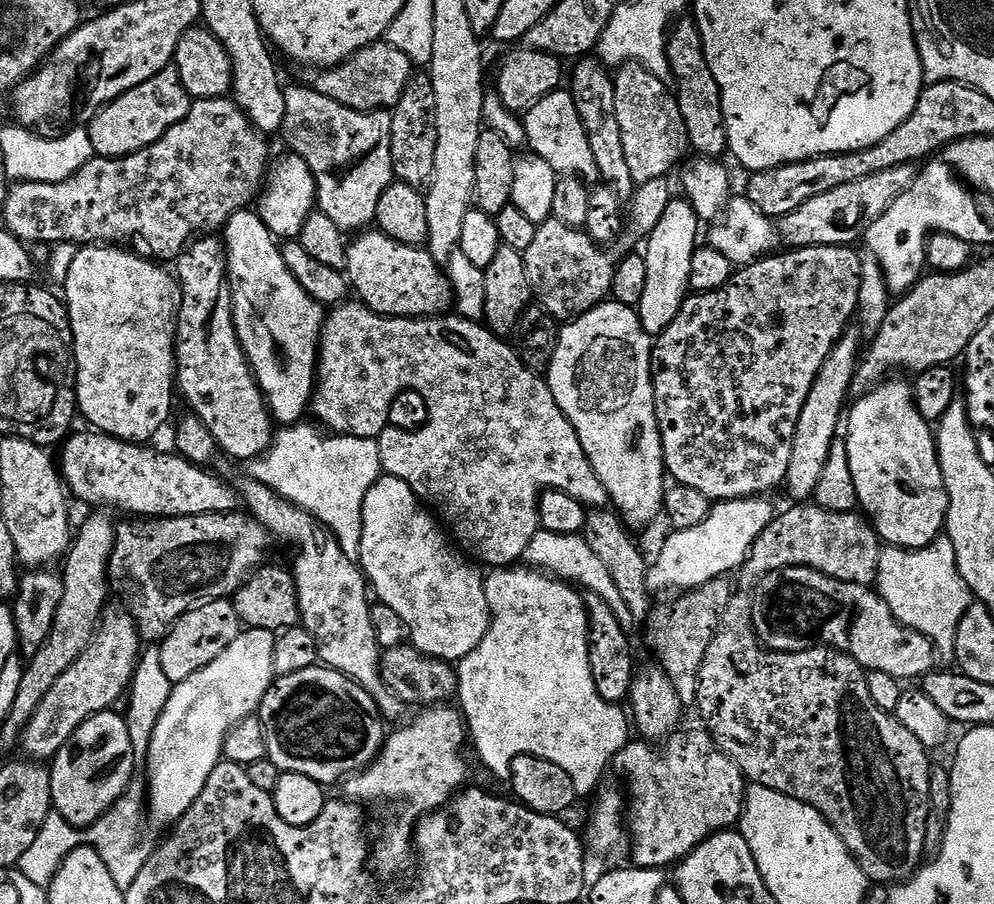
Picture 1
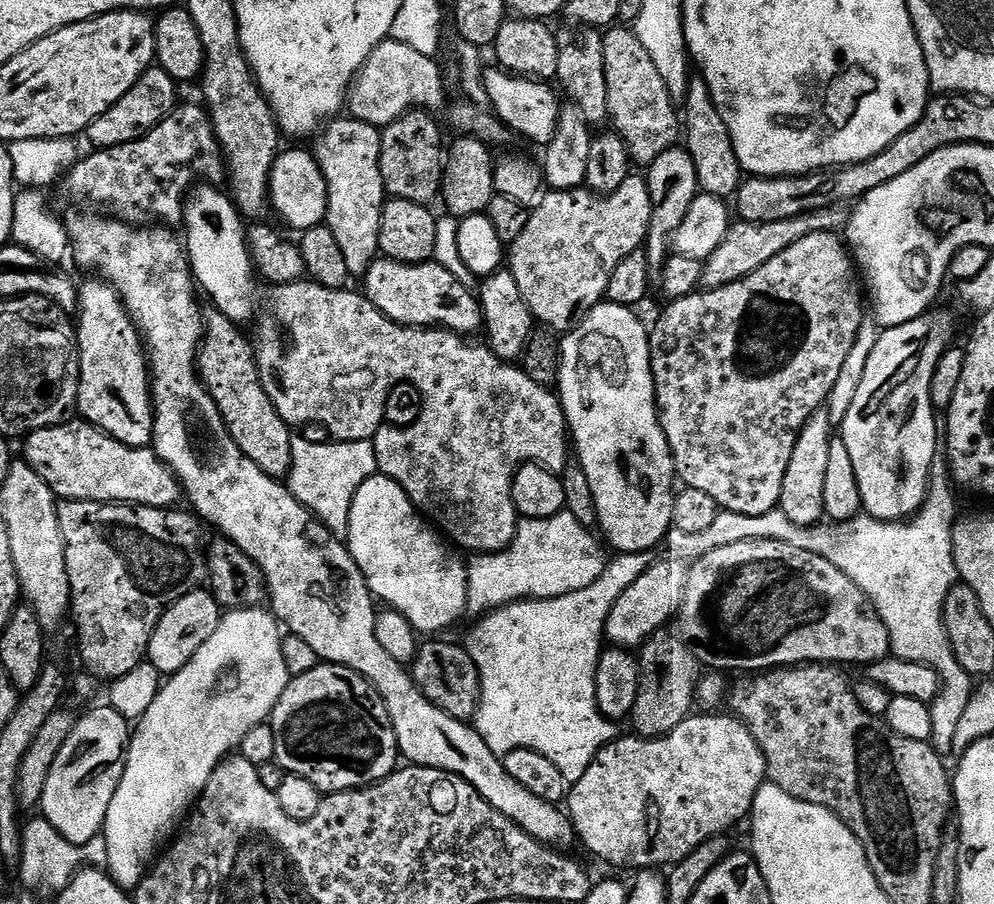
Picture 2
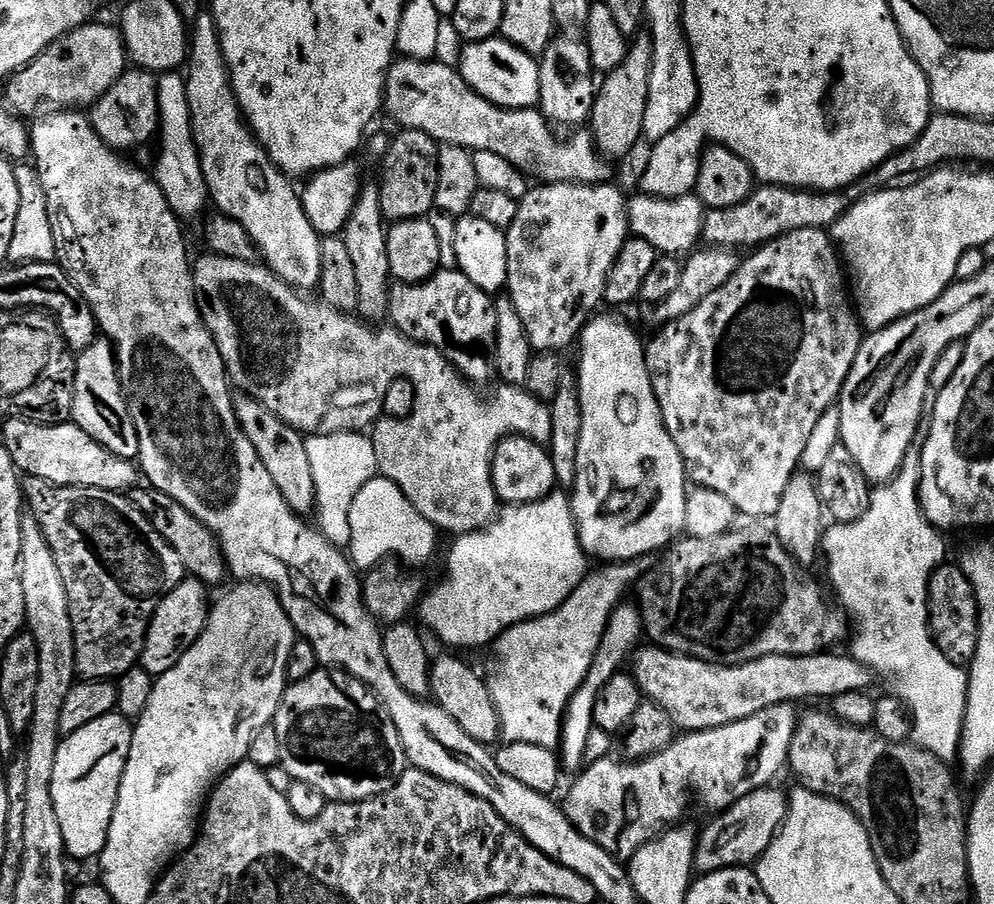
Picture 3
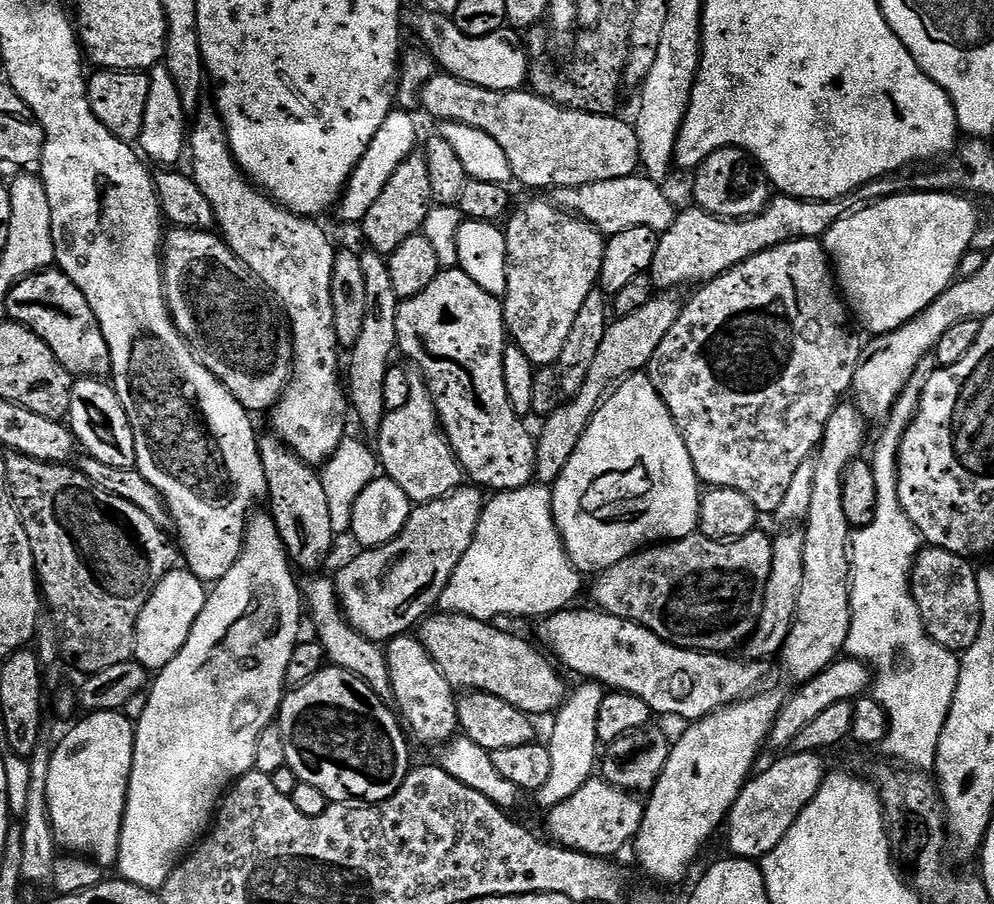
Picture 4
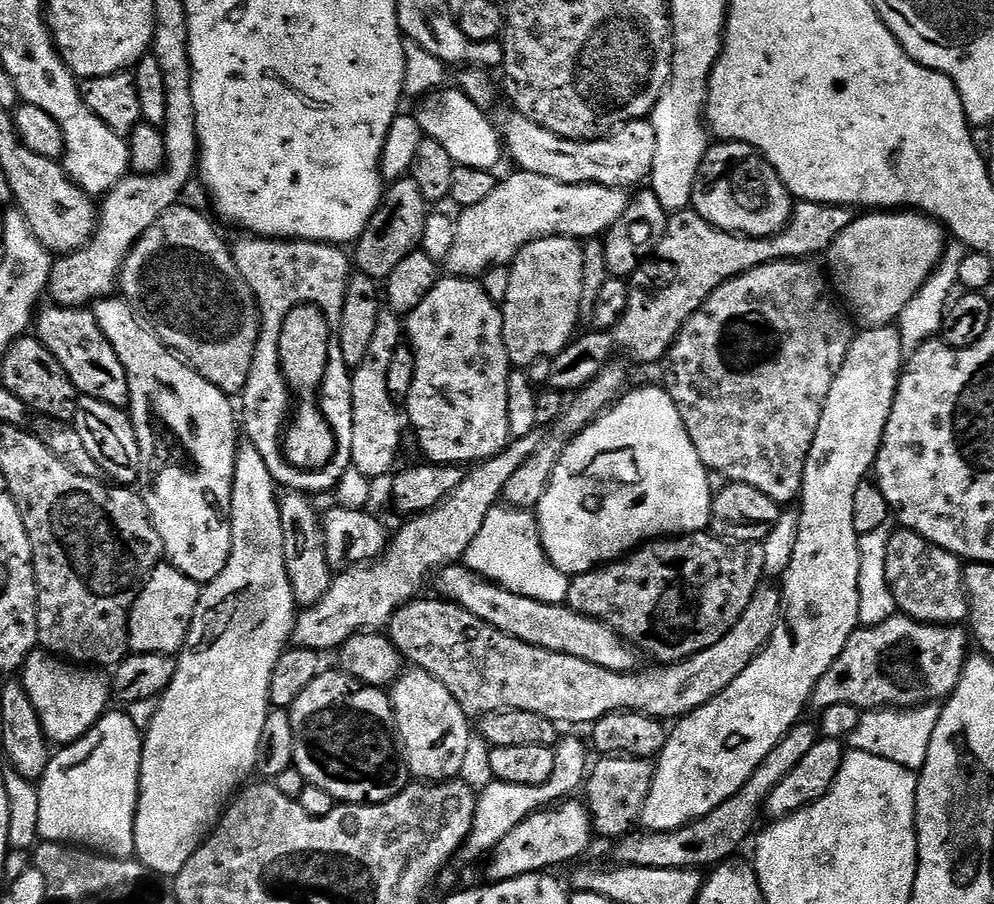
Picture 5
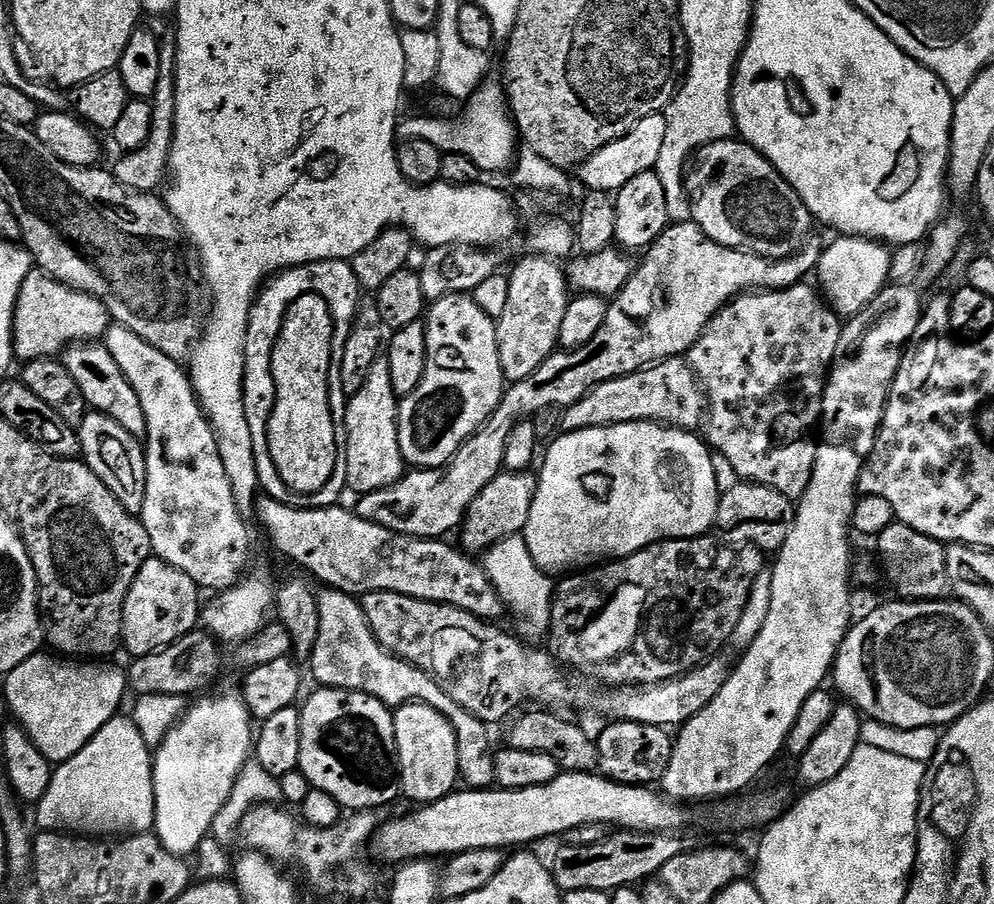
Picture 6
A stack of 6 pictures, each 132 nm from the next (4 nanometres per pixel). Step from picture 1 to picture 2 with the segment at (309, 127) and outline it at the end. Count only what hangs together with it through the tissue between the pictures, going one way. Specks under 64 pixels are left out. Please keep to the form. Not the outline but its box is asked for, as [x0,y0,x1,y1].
[310,118,386,278]

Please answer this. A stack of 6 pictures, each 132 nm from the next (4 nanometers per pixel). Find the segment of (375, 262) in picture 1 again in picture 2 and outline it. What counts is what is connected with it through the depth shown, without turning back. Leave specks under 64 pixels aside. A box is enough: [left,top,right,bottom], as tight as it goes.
[362,258,484,334]

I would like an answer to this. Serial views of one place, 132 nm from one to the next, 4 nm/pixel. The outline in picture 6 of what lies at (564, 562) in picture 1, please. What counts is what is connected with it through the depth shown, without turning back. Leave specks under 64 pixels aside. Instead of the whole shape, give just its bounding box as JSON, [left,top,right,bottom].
[482,535,554,642]

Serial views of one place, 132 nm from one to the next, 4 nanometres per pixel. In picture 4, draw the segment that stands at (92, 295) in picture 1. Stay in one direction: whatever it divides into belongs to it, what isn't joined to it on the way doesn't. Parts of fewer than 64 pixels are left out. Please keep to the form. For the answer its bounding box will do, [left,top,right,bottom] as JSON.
[66,378,136,467]

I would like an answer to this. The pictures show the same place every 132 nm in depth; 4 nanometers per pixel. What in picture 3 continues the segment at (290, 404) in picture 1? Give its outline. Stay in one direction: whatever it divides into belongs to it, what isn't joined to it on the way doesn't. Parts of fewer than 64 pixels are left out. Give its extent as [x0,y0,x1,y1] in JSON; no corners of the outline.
[154,71,210,221]

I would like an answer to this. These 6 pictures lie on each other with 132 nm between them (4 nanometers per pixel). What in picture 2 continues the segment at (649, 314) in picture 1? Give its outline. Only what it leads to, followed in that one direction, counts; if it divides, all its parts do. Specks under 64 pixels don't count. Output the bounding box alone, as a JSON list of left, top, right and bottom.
[646,147,698,266]

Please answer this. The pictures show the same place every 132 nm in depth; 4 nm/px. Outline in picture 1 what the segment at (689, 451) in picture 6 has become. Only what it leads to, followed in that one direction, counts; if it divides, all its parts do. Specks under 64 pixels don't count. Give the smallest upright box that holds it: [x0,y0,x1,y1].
[546,302,666,525]

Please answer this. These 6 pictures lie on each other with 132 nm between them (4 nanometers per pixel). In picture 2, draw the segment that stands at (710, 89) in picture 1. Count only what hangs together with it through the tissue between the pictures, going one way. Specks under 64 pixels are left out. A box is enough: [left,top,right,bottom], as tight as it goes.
[682,74,742,197]

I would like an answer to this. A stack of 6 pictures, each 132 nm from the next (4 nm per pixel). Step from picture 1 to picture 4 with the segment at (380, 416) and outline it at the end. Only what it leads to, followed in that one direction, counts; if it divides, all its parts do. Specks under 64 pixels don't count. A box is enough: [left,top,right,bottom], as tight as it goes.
[162,228,466,504]

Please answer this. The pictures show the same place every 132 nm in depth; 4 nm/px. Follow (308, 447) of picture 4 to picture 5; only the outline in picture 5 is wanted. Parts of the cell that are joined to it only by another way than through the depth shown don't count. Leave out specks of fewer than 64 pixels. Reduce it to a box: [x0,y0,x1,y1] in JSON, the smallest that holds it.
[231,238,354,494]

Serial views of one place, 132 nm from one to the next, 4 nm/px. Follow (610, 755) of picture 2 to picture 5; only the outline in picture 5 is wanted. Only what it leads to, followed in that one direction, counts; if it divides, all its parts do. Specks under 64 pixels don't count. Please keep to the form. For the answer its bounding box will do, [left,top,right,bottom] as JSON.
[488,614,970,881]

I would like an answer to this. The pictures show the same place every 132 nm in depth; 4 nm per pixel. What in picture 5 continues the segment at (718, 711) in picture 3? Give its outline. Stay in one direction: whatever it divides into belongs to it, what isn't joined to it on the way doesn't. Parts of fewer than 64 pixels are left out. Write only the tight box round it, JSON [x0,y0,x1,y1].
[434,562,637,671]

